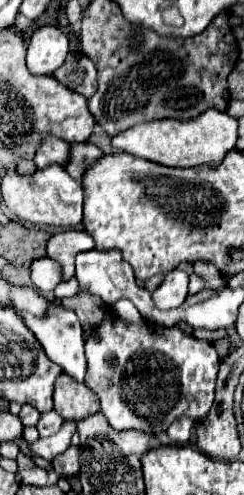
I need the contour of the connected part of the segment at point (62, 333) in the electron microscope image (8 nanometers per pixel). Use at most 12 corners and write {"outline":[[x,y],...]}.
{"outline":[[60,302],[46,316],[20,318],[46,356],[84,382],[78,316]]}

